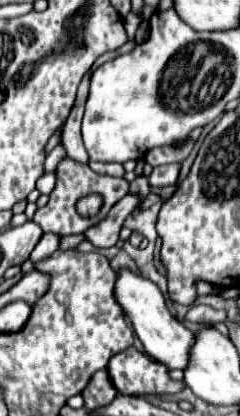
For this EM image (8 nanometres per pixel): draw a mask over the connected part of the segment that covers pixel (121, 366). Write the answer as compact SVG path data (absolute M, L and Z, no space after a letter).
M135 347L113 355L107 373L115 389L123 395L173 395L185 387L185 383L169 379L167 367L149 359Z

